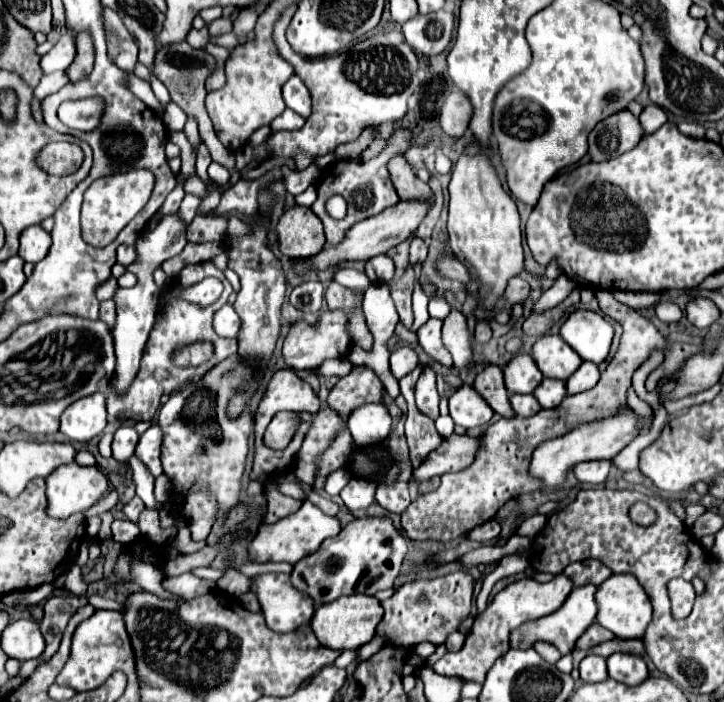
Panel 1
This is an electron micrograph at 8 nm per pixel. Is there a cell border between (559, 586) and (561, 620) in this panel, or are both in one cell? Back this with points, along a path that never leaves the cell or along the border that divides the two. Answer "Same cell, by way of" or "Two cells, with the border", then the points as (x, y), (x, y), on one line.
Two cells, with the border (510, 649), (509, 634), (515, 628), (520, 628), (521, 624), (552, 615), (553, 612), (559, 610), (568, 600), (569, 594), (573, 591), (574, 587)

